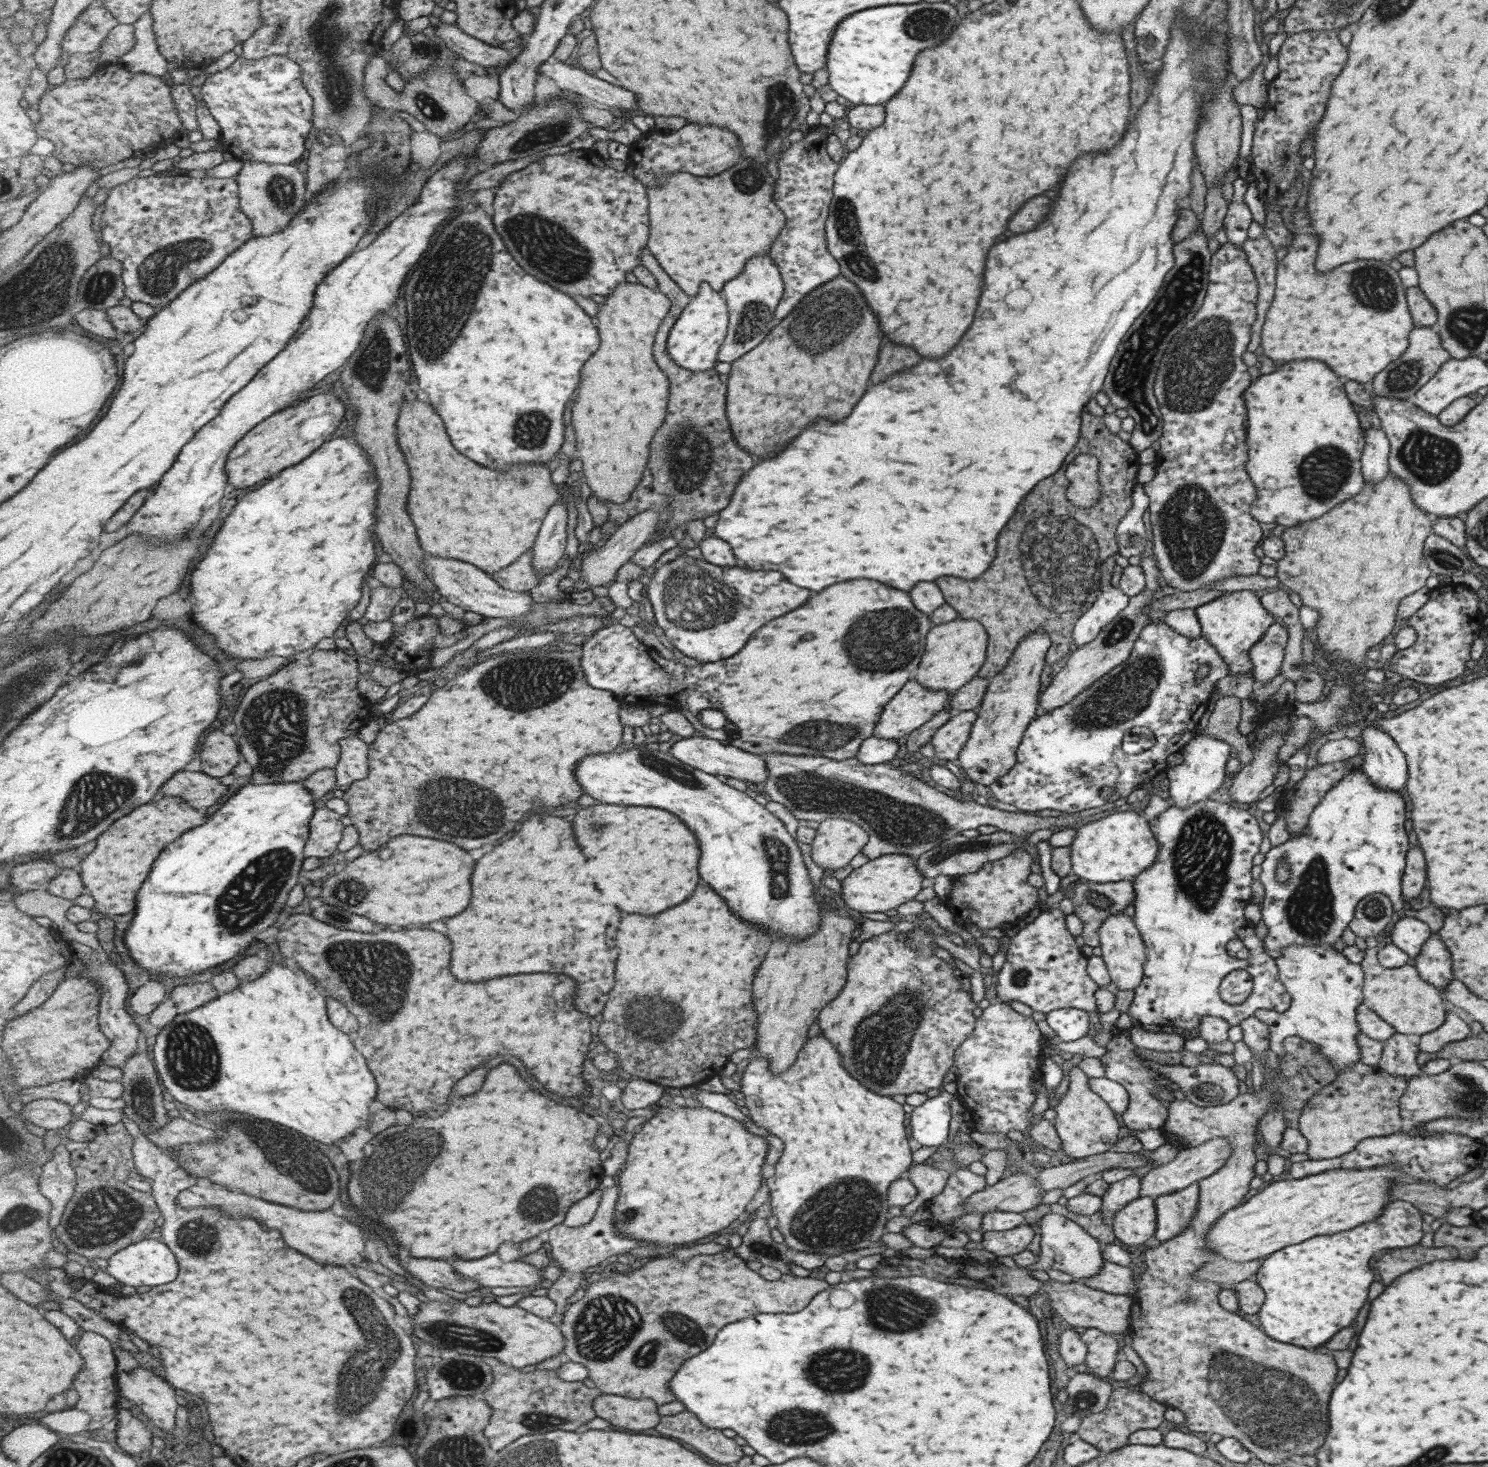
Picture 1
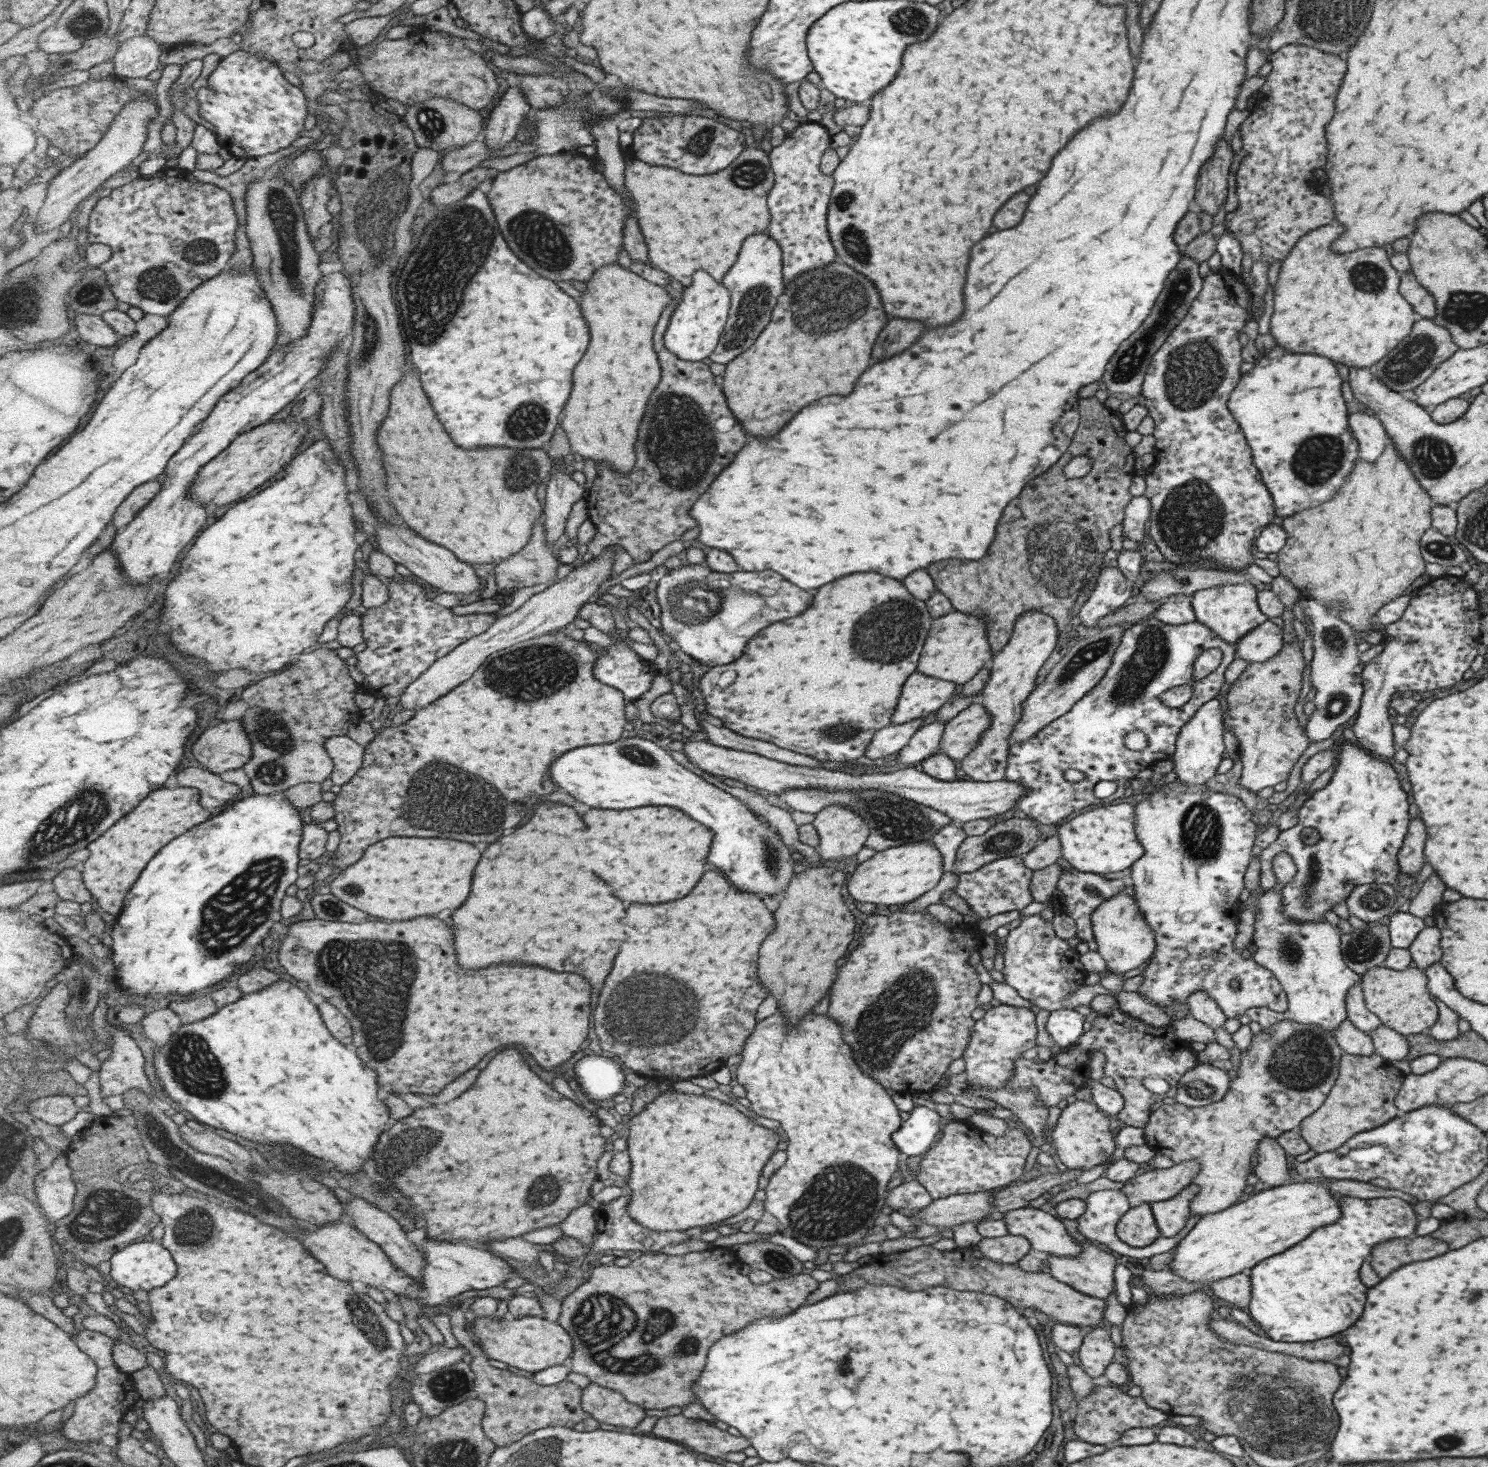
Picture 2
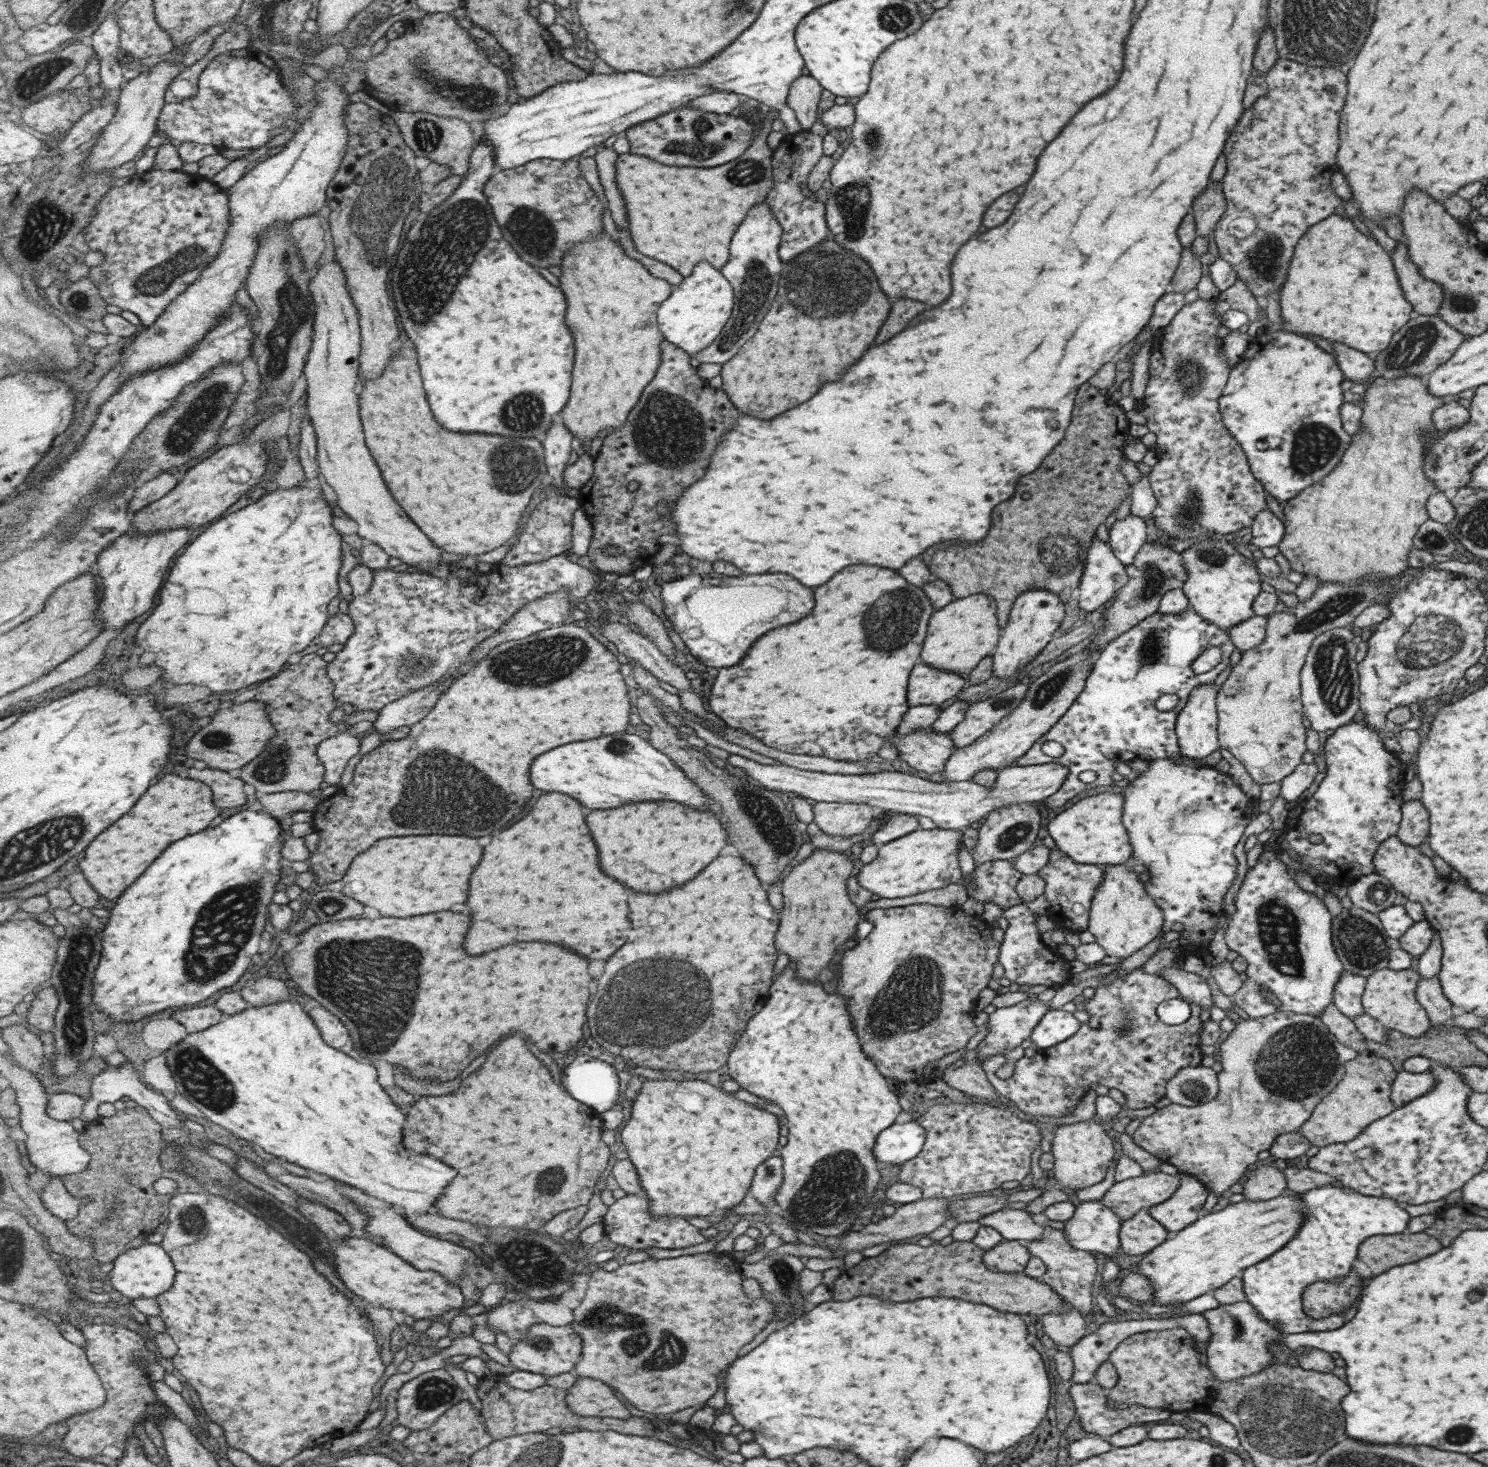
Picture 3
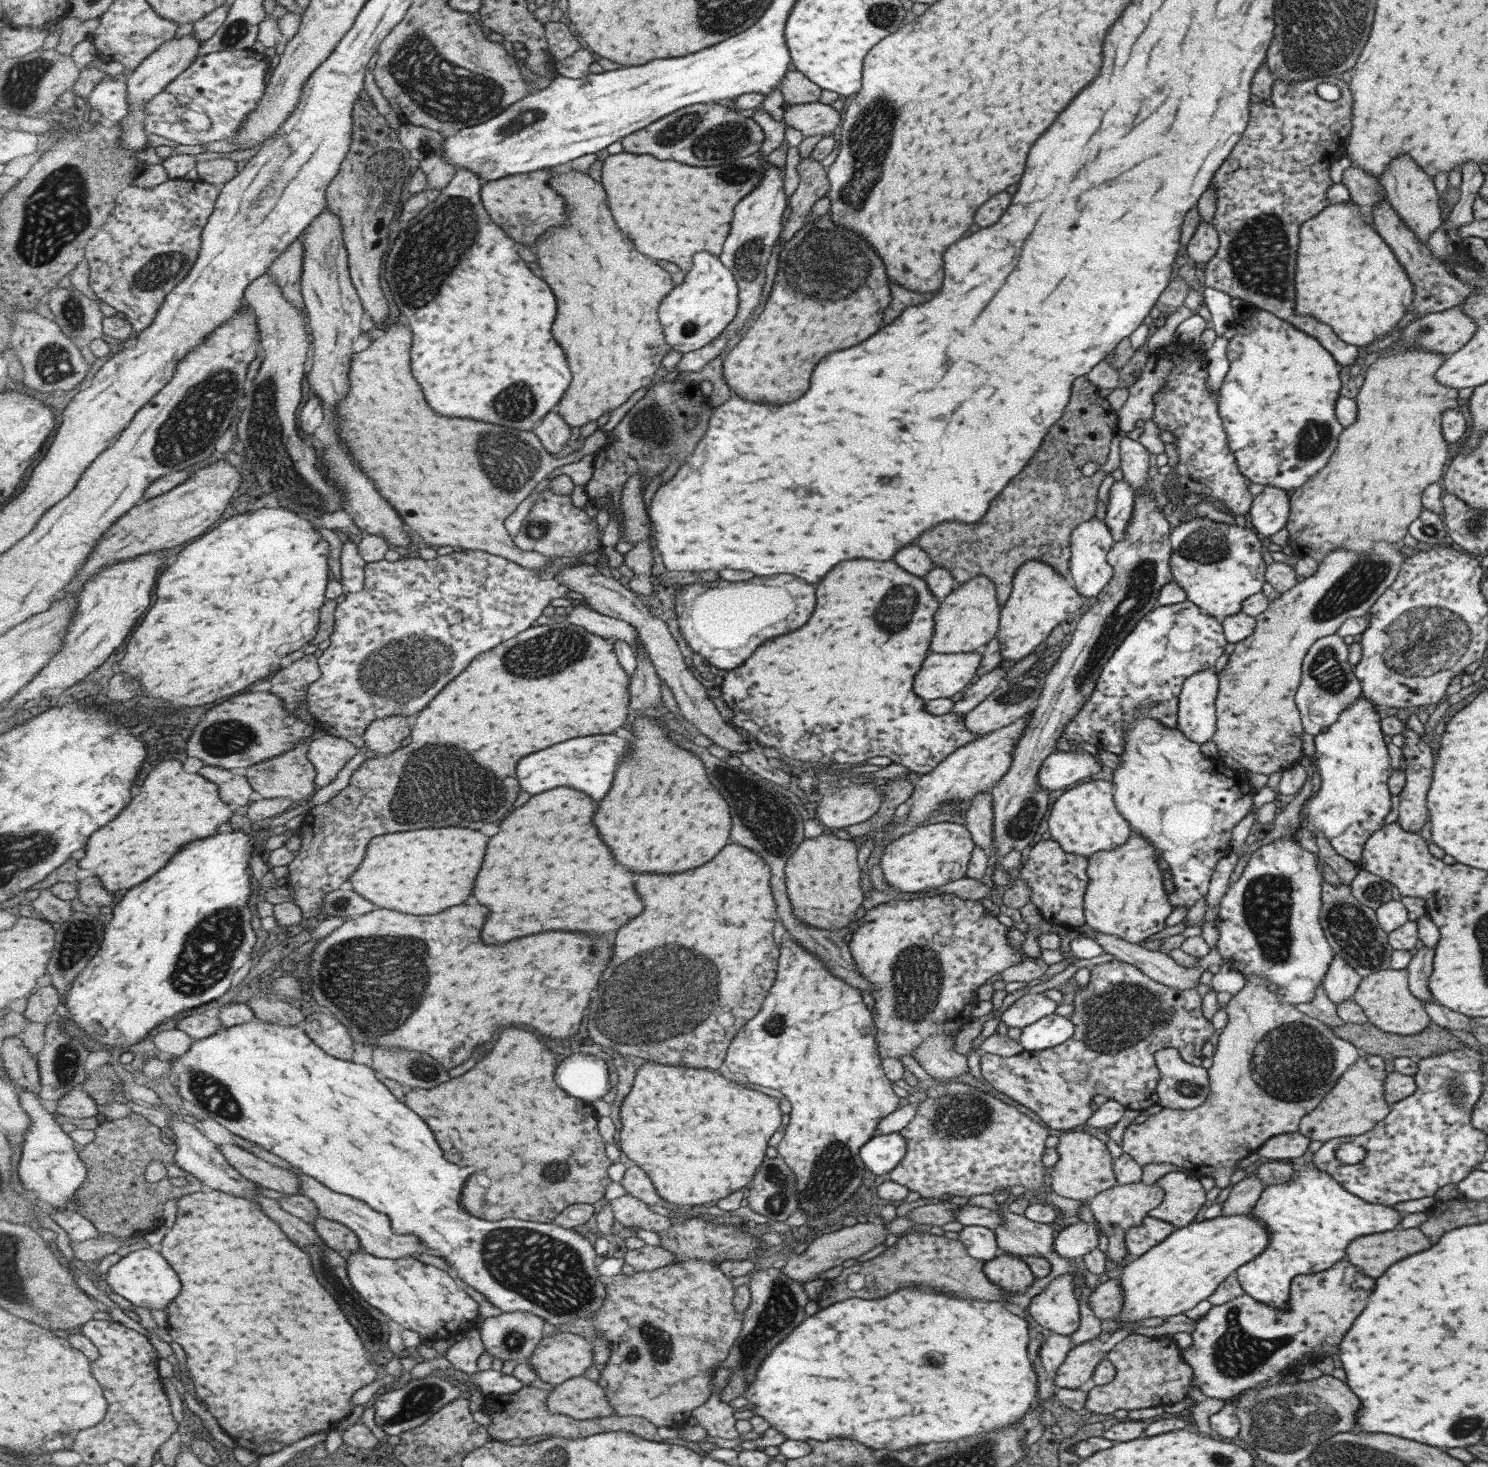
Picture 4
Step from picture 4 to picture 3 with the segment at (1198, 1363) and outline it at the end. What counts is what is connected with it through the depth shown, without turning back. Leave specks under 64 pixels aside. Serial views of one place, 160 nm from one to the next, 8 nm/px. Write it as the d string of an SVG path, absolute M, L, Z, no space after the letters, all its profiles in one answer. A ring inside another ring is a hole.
M1351 1270L1339 1281L1317 1281L1302 1292L1302 1311L1313 1320L1347 1310L1361 1292L1360 1276ZM1247 1301L1220 1305L1204 1311L1202 1315L1210 1330L1205 1344L1206 1366L1219 1382L1249 1376L1273 1364L1275 1350L1271 1344L1279 1342L1284 1334L1263 1320Z

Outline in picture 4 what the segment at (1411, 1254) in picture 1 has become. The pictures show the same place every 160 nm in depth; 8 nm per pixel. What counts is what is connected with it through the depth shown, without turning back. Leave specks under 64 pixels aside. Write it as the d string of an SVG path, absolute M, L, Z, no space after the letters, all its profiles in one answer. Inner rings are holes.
M1398 1227L1350 1240L1345 1254L1353 1266L1359 1266L1371 1278L1377 1278L1393 1262L1427 1250L1429 1246L1429 1240L1417 1228L1404 1230Z

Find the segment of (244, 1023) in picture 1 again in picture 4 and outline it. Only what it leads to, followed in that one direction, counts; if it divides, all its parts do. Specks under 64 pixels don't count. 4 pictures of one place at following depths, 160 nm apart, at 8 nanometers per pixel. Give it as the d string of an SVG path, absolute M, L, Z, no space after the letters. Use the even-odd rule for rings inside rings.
M256 1018L245 1024L238 1024L231 1028L225 1028L221 1033L208 1036L203 1040L194 1041L191 1050L185 1056L173 1057L172 1070L173 1079L179 1087L180 1095L183 1099L191 1101L199 1108L206 1110L209 1118L215 1119L219 1124L226 1126L231 1132L246 1138L247 1140L260 1144L264 1149L287 1160L293 1166L305 1174L314 1176L323 1184L331 1187L335 1192L341 1192L364 1200L379 1212L390 1216L393 1230L397 1234L416 1234L425 1246L431 1250L438 1250L450 1267L455 1270L456 1276L460 1278L466 1286L471 1286L484 1296L502 1312L532 1312L546 1320L546 1324L561 1326L565 1322L573 1322L583 1318L583 1322L592 1320L599 1312L606 1298L608 1297L609 1280L599 1273L597 1268L600 1262L595 1246L591 1240L587 1240L583 1234L577 1230L571 1230L559 1226L555 1223L539 1224L539 1222L527 1222L527 1220L517 1220L517 1218L507 1218L507 1220L497 1220L489 1222L483 1218L475 1218L461 1206L461 1194L465 1188L465 1182L469 1176L475 1172L475 1166L471 1168L453 1168L449 1160L445 1160L443 1150L439 1148L435 1134L427 1126L427 1122L415 1114L414 1109L409 1108L405 1101L395 1096L390 1088L382 1081L377 1080L375 1069L370 1065L356 1064L352 1061L341 1060L339 1057L331 1056L325 1052L305 1031L298 1026L281 1026L266 1020Z

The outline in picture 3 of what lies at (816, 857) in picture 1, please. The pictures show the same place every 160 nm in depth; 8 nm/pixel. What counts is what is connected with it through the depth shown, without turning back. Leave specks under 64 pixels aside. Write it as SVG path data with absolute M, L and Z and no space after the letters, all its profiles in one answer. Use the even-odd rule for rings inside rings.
M816 802L812 813L820 831L842 837L863 834L876 817L874 809L866 804L839 802Z

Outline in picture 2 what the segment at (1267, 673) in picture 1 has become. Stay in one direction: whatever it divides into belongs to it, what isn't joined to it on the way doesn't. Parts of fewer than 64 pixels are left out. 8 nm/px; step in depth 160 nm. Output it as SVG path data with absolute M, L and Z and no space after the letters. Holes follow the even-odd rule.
M1270 619L1262 622L1236 640L1235 657L1247 663L1269 660L1282 647L1281 635L1279 622Z

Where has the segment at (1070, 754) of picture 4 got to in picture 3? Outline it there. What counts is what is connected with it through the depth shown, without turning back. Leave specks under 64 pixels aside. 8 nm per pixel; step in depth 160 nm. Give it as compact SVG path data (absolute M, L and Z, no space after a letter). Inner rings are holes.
M730 755L729 762L742 769L748 777L767 790L793 793L815 802L866 804L874 811L887 810L903 814L919 814L929 818L937 828L961 831L971 822L985 818L996 808L1013 803L1043 801L1059 790L1068 775L1067 767L1056 762L1027 766L1013 765L998 771L992 788L975 784L972 780L932 782L907 773L885 769L866 775L825 774L793 768L785 764L765 765L739 755Z

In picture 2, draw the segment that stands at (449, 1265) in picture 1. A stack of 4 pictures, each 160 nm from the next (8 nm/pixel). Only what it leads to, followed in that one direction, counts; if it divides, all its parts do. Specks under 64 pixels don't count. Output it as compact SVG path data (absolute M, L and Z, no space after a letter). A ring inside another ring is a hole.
M355 1197L348 1203L343 1204L346 1210L346 1214L353 1219L353 1225L361 1232L365 1232L371 1240L377 1244L382 1245L383 1250L390 1256L390 1259L400 1268L405 1274L412 1276L414 1279L421 1278L421 1272L423 1272L426 1265L426 1258L423 1251L419 1249L419 1246L415 1245L409 1238L403 1226L387 1212L383 1212L381 1208L377 1208L375 1204L371 1204L369 1200Z

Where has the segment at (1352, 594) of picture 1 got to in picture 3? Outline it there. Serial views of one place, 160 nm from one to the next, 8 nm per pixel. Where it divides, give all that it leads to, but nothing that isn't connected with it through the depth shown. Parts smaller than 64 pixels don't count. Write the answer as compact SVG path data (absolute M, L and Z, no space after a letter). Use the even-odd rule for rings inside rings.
M1375 375L1364 390L1364 397L1360 405L1362 415L1360 418L1360 427L1358 433L1350 436L1349 446L1345 449L1343 456L1339 459L1339 464L1331 470L1331 474L1327 474L1321 482L1315 482L1313 486L1305 488L1305 490L1295 498L1287 500L1285 506L1282 506L1284 514L1284 528L1285 536L1281 538L1276 546L1278 552L1282 554L1291 570L1299 572L1303 577L1305 575L1315 576L1319 583L1345 583L1349 584L1355 581L1362 581L1363 579L1375 579L1376 581L1385 582L1387 587L1393 584L1401 575L1401 572L1407 568L1407 554L1413 547L1413 536L1417 533L1419 526L1428 519L1426 511L1427 498L1437 492L1435 484L1431 484L1431 480L1425 478L1423 474L1423 457L1426 452L1426 436L1430 432L1434 432L1434 427L1431 413L1436 408L1439 408L1444 402L1454 400L1455 397L1436 397L1429 394L1424 378L1418 376L1401 375L1394 379L1383 379L1379 375Z

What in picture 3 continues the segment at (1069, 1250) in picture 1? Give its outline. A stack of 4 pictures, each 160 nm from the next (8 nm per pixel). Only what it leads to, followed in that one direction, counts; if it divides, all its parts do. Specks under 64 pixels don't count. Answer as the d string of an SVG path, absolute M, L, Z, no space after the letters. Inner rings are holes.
M1003 1207L982 1217L976 1222L997 1230L1005 1241L1024 1243L1037 1240L1045 1233L1045 1228L1034 1224L1031 1215L1022 1209Z

